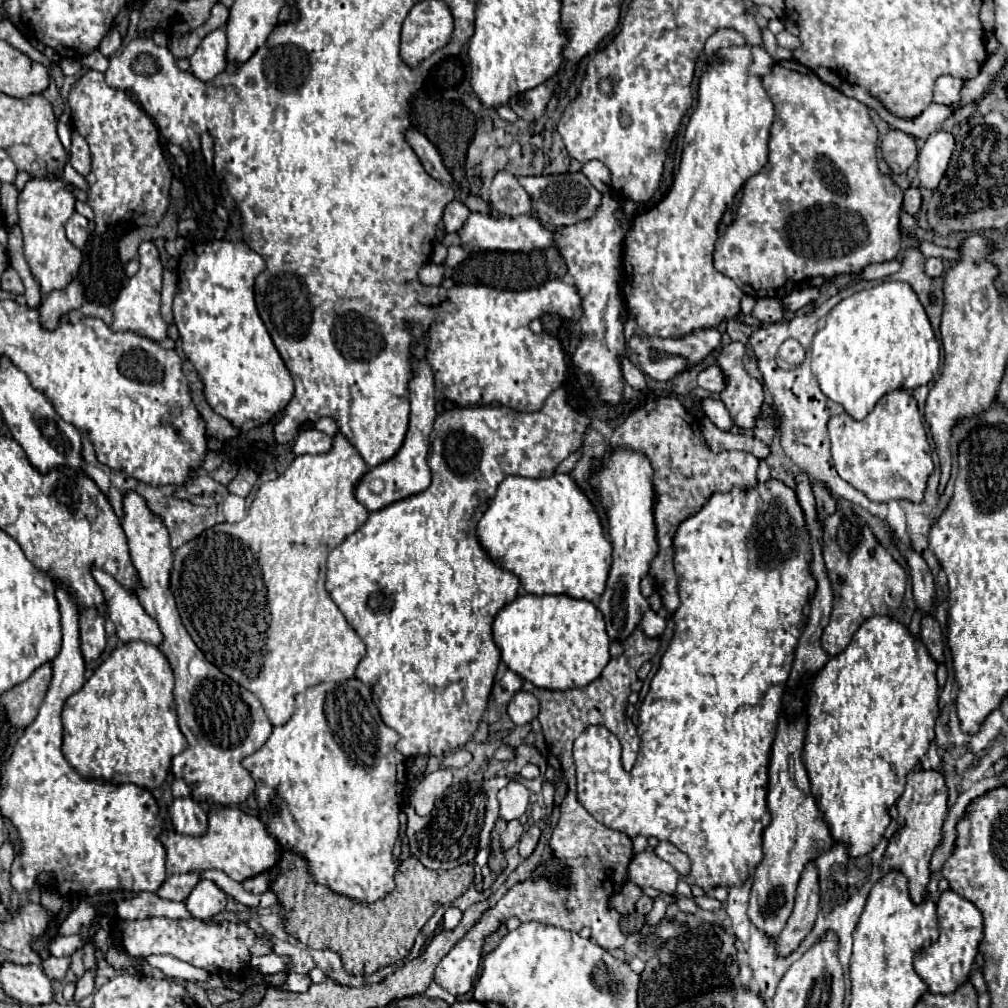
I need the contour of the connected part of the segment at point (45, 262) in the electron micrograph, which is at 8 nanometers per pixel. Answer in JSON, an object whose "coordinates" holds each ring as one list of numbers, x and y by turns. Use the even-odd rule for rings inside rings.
{"coordinates":[[30,179,18,199,18,225,24,239,24,257,44,293,64,289,78,273,82,253,66,239,64,225,74,213,76,199,62,179]]}

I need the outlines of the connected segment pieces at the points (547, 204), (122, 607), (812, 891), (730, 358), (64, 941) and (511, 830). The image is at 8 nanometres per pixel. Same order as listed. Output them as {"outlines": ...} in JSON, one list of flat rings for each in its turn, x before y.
{"outlines":[[[560,173,548,177,520,177,520,185,528,191,534,201,536,215,542,223,552,225,576,225,596,215,602,205,602,193,596,191,582,173]],[[92,569,92,577,104,593,108,619,116,627,120,641,150,641,152,645,162,643,162,633,158,623,144,611,134,593,120,585,110,573,102,569]],[[810,863,806,865,802,879,798,883,794,911,778,937,780,955,794,951,814,927,816,913,818,913,818,897,820,897,820,887,818,887,818,877,816,877,816,867,814,863]],[[730,343,728,347,722,347,722,351,716,355,714,365,718,365,726,379,726,387,720,393,720,401,726,405,738,427,752,429,760,413,764,393,760,381,750,377,742,365,744,351,744,343]],[[70,935,70,937,56,937,56,939,52,939,50,945,48,945,48,951,54,957,62,957,62,955,72,955,80,947,82,947,82,939,78,935]],[[510,821,508,827,506,827,506,831,504,831,504,835,502,835,502,847,504,849,514,847,520,841,522,833,524,833,524,827,520,825,520,821]]]}

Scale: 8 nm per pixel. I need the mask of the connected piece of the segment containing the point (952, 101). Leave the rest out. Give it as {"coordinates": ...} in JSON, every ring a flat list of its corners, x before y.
{"coordinates":[[942,75,936,79,934,85,934,103,940,105,956,105,960,101,960,93,964,87,964,79,952,77,952,75]]}

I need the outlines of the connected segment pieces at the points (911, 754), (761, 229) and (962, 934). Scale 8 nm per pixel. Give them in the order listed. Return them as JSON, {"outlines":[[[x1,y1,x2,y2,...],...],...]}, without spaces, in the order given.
{"outlines":[[[874,615,870,619,866,619,862,623,862,627,854,633,850,645,838,653,836,657,832,657,820,671,818,675,814,677,814,683,812,683,812,691,810,691,810,701,808,701,808,727,806,727,806,739,804,739,804,765,808,769,808,775,810,775,810,783,812,783,812,793,814,793,814,799,818,801,818,807,822,809,828,825,830,825,830,833,836,841,840,843,848,843,848,851,852,857,860,857,860,855,866,855,868,851,872,851,878,841,882,839,888,823,890,823,890,807,900,799,902,791,904,791,904,785,906,785,906,775,916,767,916,763,920,763,920,759,926,755,928,747,930,747,930,741,934,739,934,723,936,723,936,717,938,717,938,683,936,683,936,661,932,659,932,655,928,653,928,649,924,647,924,643,910,635,908,627,902,625,900,621,896,621,894,617,888,617,888,615]],[[798,61,776,63,774,73,764,81,764,89,776,109,768,163,742,187,736,217,716,241,716,271,730,277,742,293,754,299,782,299,806,279,860,273,870,263,896,259,902,241,900,205,904,191,894,183,892,175,884,175,878,167,878,131,868,109,820,81,812,69,806,69]],[[944,891,938,899,938,927,938,941,916,955,914,969,926,981,932,993,946,995,952,993,958,985,962,985,970,975,974,957,978,953,978,945,982,941,982,913,972,901,960,897,954,891]]]}

